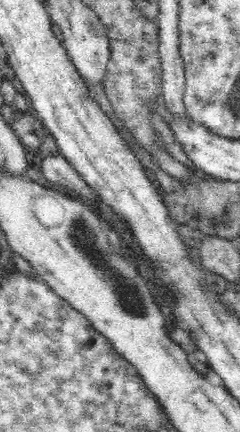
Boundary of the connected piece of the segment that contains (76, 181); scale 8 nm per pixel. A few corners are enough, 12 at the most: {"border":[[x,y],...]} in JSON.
{"border":[[61,153],[44,157],[46,180],[75,191],[82,201],[101,197]]}

